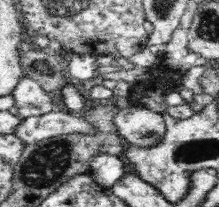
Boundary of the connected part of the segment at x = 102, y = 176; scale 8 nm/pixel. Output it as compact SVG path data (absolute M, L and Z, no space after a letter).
M97 152L89 160L90 178L101 188L111 190L115 183L119 183L125 173L128 173L128 164L121 156L109 152Z

